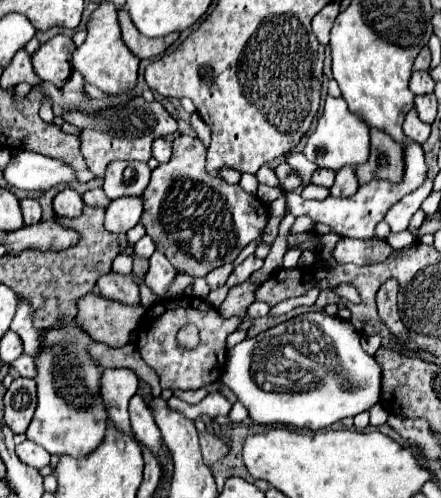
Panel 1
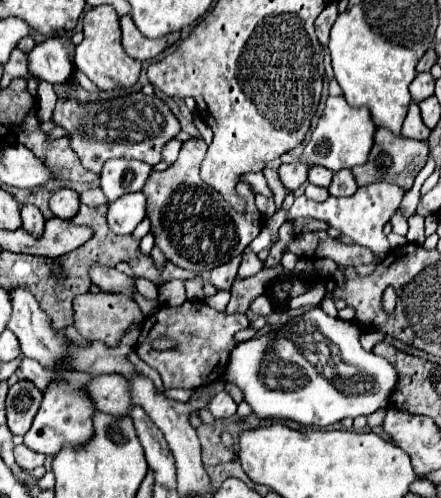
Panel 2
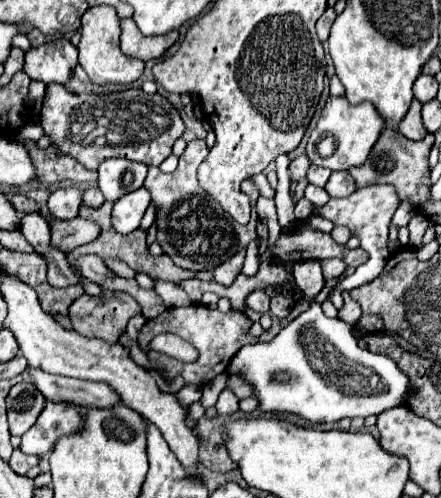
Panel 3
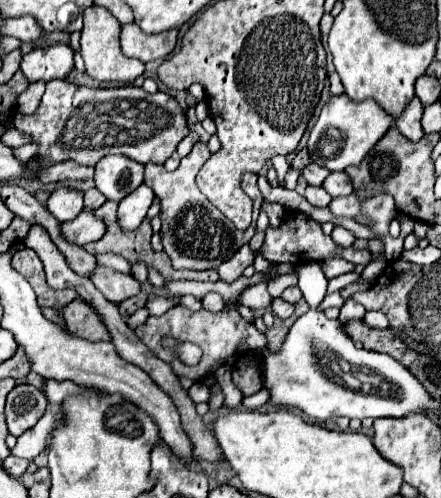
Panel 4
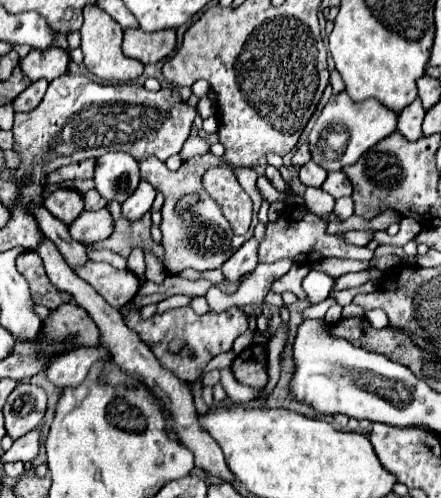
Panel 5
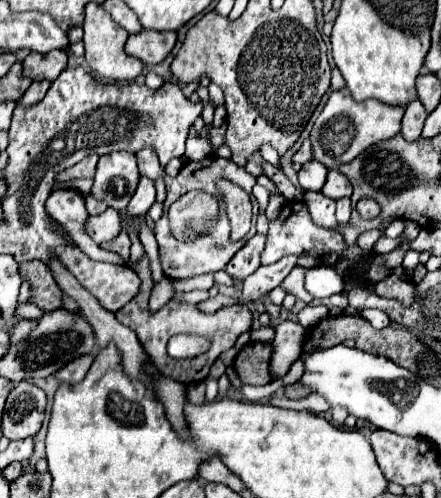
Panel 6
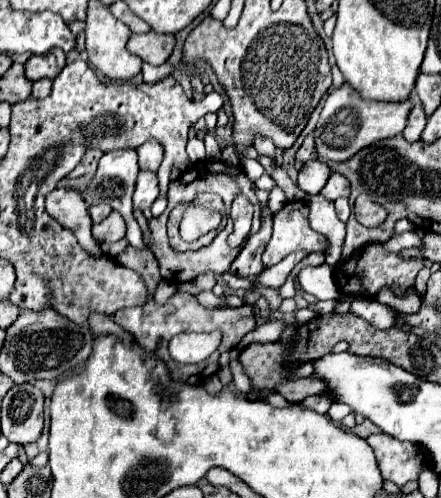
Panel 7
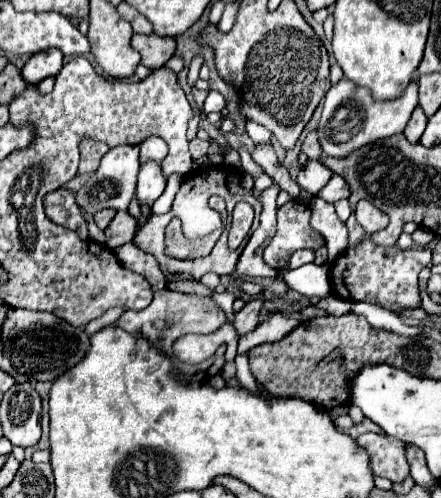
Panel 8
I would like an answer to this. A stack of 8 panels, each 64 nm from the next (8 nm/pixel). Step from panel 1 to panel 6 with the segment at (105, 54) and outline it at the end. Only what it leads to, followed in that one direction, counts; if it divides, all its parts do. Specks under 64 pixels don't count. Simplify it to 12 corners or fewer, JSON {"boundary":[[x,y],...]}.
{"boundary":[[100,4],[86,6],[86,58],[96,74],[130,82],[144,64]]}

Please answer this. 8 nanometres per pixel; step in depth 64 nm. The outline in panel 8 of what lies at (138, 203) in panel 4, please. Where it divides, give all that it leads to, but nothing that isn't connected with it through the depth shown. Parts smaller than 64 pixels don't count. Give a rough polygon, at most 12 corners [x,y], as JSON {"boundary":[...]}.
{"boundary":[[142,164],[136,198],[152,206],[164,192],[166,178],[160,164]]}

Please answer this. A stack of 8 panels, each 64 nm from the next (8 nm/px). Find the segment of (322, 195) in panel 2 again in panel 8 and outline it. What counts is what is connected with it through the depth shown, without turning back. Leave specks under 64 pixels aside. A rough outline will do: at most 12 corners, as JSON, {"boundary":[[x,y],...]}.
{"boundary":[[312,198],[312,228],[328,246],[328,262],[348,248],[334,204]]}

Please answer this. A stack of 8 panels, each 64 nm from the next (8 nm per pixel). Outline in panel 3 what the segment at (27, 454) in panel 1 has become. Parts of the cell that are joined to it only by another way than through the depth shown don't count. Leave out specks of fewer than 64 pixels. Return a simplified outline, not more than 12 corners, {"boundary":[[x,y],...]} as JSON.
{"boundary":[[18,448],[8,466],[16,474],[26,474],[38,464],[36,456],[24,456]]}

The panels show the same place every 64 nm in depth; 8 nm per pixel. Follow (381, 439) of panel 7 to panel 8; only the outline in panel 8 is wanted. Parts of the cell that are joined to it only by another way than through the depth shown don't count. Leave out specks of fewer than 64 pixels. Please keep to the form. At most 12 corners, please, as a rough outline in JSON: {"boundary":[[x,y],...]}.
{"boundary":[[366,432],[356,444],[368,452],[374,476],[408,476],[404,442]]}

